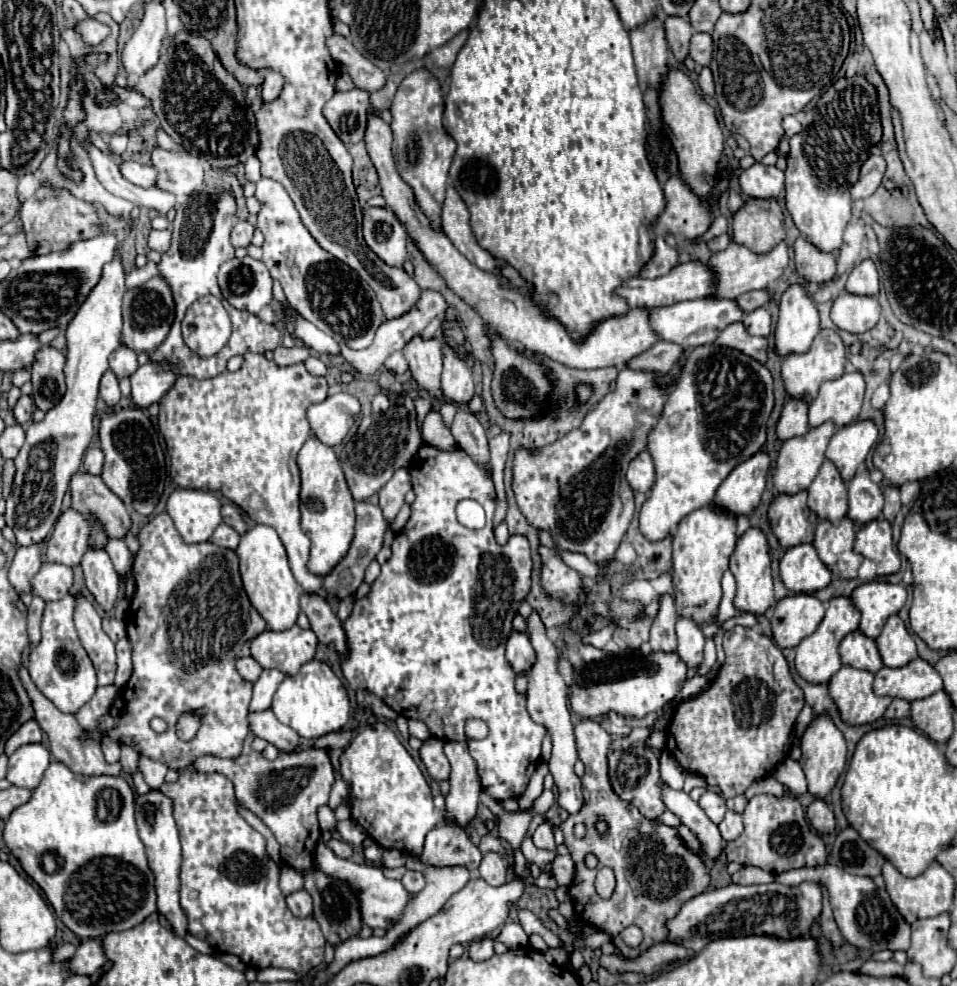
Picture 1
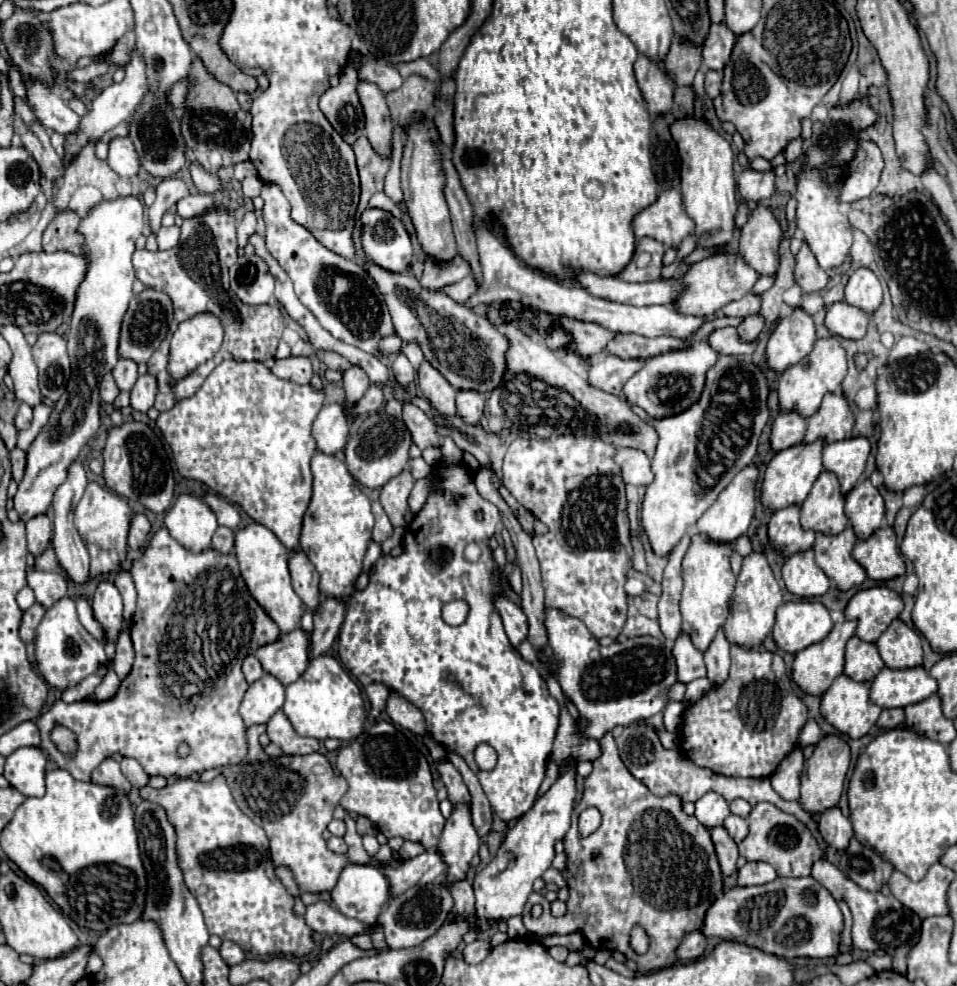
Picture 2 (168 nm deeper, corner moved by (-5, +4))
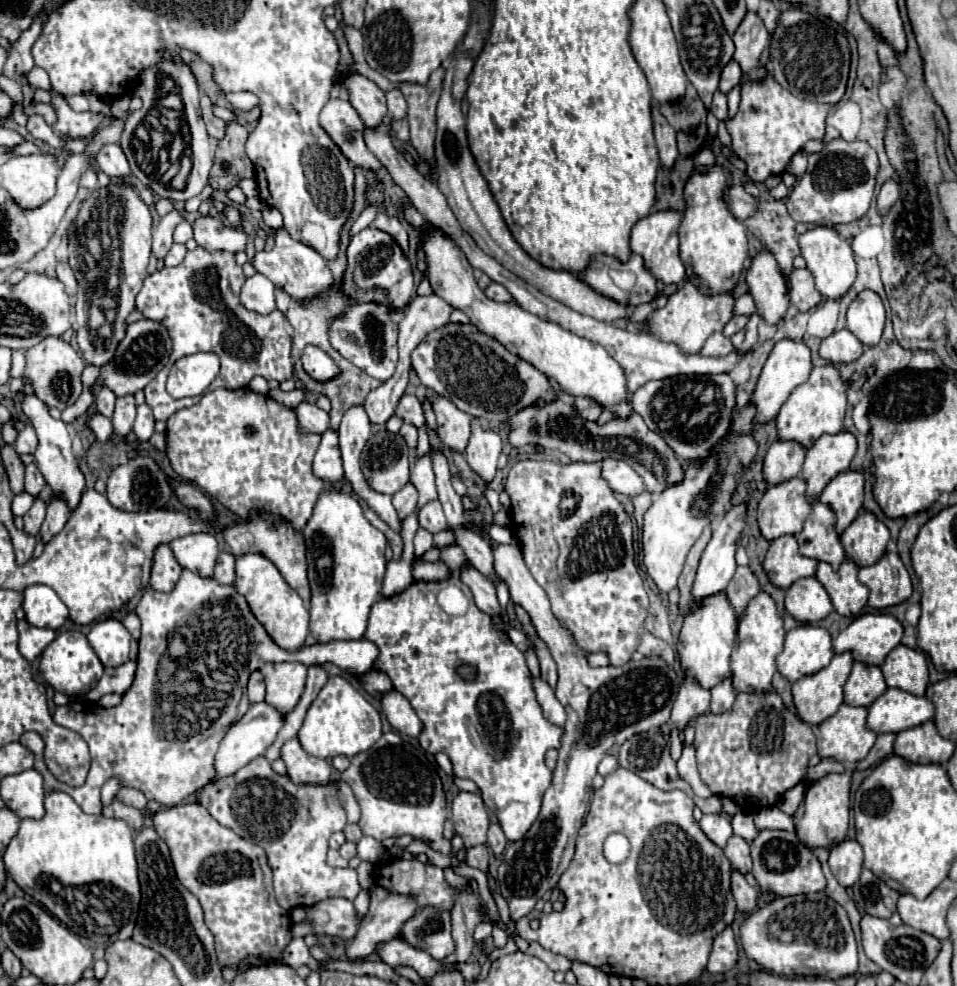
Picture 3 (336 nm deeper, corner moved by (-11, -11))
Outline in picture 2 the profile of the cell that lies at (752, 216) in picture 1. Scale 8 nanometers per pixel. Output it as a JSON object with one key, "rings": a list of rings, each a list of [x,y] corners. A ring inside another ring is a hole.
{"rings":[[[757,207],[751,215],[747,225],[741,231],[741,239],[739,239],[739,255],[747,261],[747,265],[751,265],[751,269],[755,269],[759,275],[775,275],[777,267],[779,267],[779,247],[781,241],[781,225],[775,219],[775,215],[771,213],[769,207]]]}

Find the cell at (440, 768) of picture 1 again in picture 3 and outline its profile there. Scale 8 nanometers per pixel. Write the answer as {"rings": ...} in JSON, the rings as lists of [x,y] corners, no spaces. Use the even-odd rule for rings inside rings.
{"rings":[[[459,792],[453,798],[451,814],[453,814],[455,832],[463,838],[465,848],[483,844],[487,840],[489,816],[481,796],[473,792]]]}

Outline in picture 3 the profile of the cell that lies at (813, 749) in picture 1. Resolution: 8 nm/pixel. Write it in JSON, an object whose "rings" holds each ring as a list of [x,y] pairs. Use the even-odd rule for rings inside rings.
{"rings":[[[827,774],[821,780],[813,782],[805,792],[805,816],[797,820],[797,836],[809,846],[831,848],[833,844],[845,840],[847,824],[849,824],[849,790],[851,790],[851,774]]]}

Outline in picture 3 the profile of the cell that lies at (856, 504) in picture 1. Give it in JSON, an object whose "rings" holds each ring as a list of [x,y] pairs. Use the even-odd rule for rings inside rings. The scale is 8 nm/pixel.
{"rings":[[[861,510],[851,526],[841,534],[841,544],[847,556],[857,560],[857,566],[875,564],[887,548],[889,530],[887,526],[867,510]]]}

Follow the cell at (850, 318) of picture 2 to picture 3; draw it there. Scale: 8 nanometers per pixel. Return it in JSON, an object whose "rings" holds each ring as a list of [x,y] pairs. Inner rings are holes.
{"rings":[[[843,328],[843,330],[833,332],[831,336],[827,336],[821,342],[819,354],[825,360],[833,362],[833,364],[837,364],[837,362],[853,362],[863,354],[863,344],[857,340],[855,334],[851,334],[849,330]]]}

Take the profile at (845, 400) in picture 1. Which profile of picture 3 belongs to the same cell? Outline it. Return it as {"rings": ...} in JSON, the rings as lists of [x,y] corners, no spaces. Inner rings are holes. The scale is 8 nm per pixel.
{"rings":[[[841,430],[839,434],[823,434],[813,442],[803,464],[803,476],[809,484],[809,496],[813,496],[813,502],[819,498],[833,476],[849,468],[855,450],[857,440],[851,432],[845,430]]]}

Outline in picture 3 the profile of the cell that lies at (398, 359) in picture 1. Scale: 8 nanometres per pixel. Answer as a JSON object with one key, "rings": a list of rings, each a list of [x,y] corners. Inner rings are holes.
{"rings":[[[403,394],[403,396],[401,396],[399,406],[397,406],[397,414],[399,414],[405,422],[409,422],[409,424],[413,424],[413,426],[417,426],[417,428],[421,428],[421,426],[425,424],[423,410],[421,410],[421,402],[417,400],[415,394]]]}

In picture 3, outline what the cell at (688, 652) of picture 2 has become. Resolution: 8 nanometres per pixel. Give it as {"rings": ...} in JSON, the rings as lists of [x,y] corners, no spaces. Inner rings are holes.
{"rings":[[[683,676],[677,700],[673,704],[671,724],[677,730],[683,730],[685,724],[693,716],[701,716],[701,714],[709,712],[709,700],[711,700],[711,694],[709,694],[707,688],[703,688],[695,678]]]}

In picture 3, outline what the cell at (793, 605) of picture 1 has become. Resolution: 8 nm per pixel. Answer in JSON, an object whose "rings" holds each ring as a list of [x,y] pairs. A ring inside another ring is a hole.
{"rings":[[[801,624],[787,632],[785,650],[777,656],[777,670],[795,682],[825,668],[833,654],[833,638],[825,628]]]}

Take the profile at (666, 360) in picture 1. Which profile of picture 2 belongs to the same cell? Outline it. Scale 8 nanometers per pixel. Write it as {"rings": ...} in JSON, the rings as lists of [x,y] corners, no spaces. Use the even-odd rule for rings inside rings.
{"rings":[[[599,353],[597,357],[593,357],[587,381],[595,389],[619,395],[625,381],[641,367],[643,367],[643,361],[623,361],[613,355],[605,357],[603,353]]]}

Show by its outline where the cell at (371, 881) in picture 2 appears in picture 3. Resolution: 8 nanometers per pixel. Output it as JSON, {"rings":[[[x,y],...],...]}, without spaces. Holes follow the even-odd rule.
{"rings":[[[341,898],[309,906],[307,920],[313,924],[313,932],[317,936],[337,936],[345,942],[355,938],[361,924],[361,918],[357,918],[353,902]]]}

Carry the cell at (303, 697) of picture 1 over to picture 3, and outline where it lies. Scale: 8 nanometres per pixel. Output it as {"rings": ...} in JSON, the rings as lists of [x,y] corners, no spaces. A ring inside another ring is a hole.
{"rings":[[[331,676],[319,696],[309,706],[305,720],[297,732],[297,738],[303,750],[311,756],[329,760],[333,756],[343,754],[351,758],[371,748],[381,738],[381,716],[347,678]]]}

